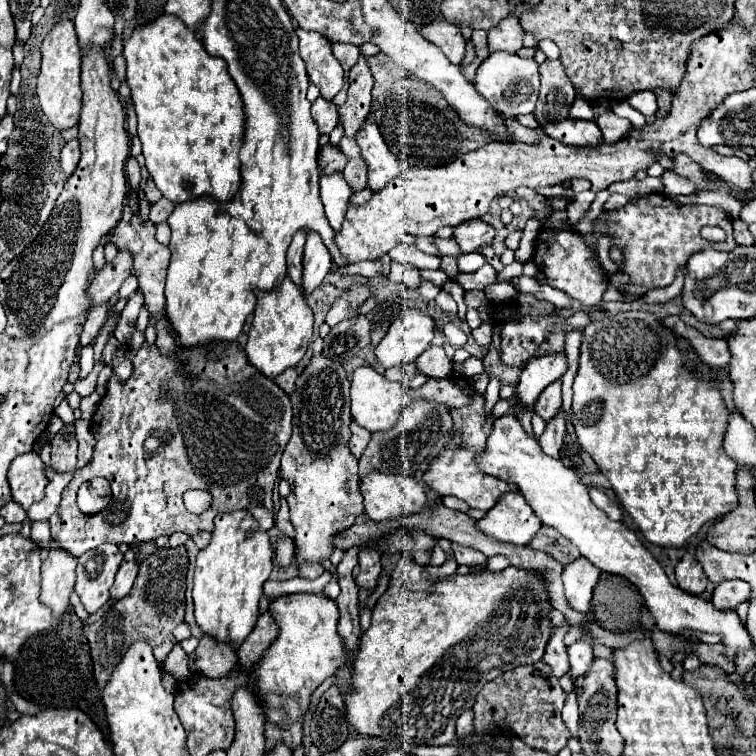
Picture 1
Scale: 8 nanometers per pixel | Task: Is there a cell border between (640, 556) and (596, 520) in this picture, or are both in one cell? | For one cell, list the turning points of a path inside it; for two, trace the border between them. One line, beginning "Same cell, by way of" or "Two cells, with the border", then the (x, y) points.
Same cell, by way of (615, 549)

